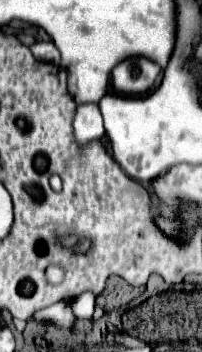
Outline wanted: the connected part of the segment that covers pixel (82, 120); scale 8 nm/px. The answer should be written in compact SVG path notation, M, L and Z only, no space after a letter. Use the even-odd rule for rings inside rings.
M88 103L78 107L72 127L74 127L74 139L80 147L86 147L92 141L100 141L104 137L104 125L98 105Z

